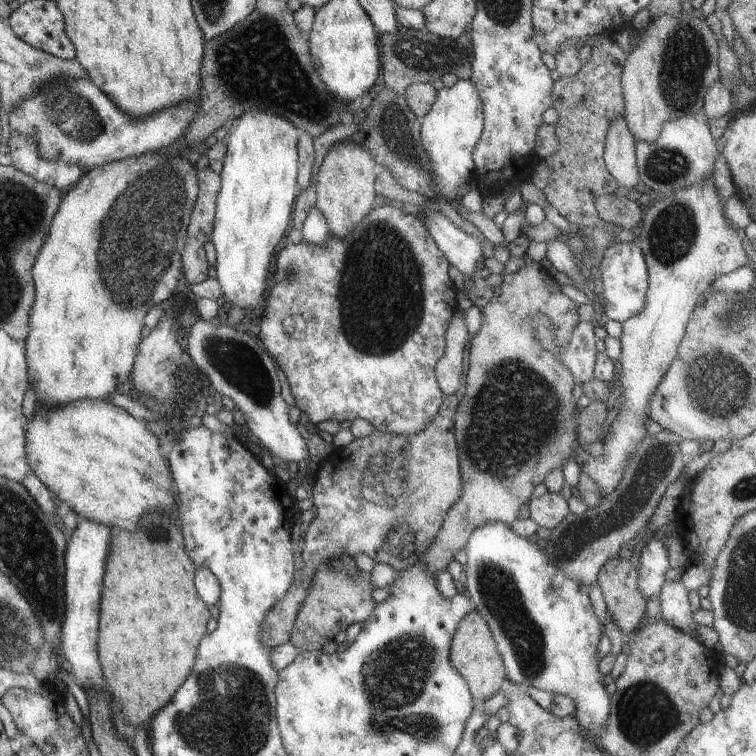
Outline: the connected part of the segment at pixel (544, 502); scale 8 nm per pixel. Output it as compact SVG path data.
M547 490L539 498L531 497L528 505L529 518L540 529L545 529L548 532L569 513L567 502L559 492L555 494Z

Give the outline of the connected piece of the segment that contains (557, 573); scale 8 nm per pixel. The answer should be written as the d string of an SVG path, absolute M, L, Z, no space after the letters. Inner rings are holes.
M485 522L483 526L475 528L469 538L467 538L467 544L462 549L467 557L467 562L462 566L462 570L465 571L465 589L468 593L469 599L471 599L474 605L474 610L483 618L485 624L493 636L497 652L503 662L503 667L506 672L506 680L511 683L516 683L525 687L531 687L540 689L541 691L549 691L553 695L569 696L573 702L575 702L574 718L577 720L578 725L581 728L585 728L587 732L592 732L593 736L599 737L599 734L603 732L603 722L607 720L607 714L609 714L609 697L602 684L603 674L599 673L601 669L599 667L599 656L597 656L597 643L603 636L602 622L599 622L595 612L593 612L593 606L589 602L588 590L589 586L579 584L577 580L571 580L567 578L557 566L553 566L550 562L547 562L545 554L536 548L533 538L521 538L512 532L510 527L505 524L499 524L499 522Z

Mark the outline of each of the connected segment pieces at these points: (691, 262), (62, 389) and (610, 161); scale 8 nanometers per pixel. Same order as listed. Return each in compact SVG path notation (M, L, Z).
M707 178L669 196L655 197L644 210L636 242L647 268L647 290L643 308L620 323L621 352L617 360L621 373L616 378L620 383L617 398L622 403L602 442L601 456L588 454L577 440L578 432L573 434L573 458L581 472L597 486L600 500L615 490L633 450L648 434L644 423L649 420L649 398L677 353L697 297L721 275L748 266L748 256L736 228L729 226L726 216L721 214L723 206L712 180Z
M147 152L138 156L129 156L123 160L107 162L103 166L95 166L83 172L77 183L64 191L57 212L55 212L45 242L31 270L34 286L33 306L29 308L27 318L27 337L24 344L24 358L28 387L35 394L36 410L55 410L63 408L69 402L85 399L103 399L116 392L116 387L129 379L129 372L133 368L133 360L137 354L137 344L143 338L144 329L142 319L151 306L157 306L172 294L182 273L181 252L186 238L186 227L189 223L193 202L197 198L197 180L195 168L179 158L177 154L157 154Z
M622 116L609 122L605 134L603 161L606 172L619 187L631 190L640 184L635 159L635 140Z

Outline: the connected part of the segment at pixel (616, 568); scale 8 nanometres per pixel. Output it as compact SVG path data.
M623 551L605 560L596 576L595 584L601 589L606 615L617 624L623 636L630 635L637 629L646 610L646 600L639 594L636 581L637 567L630 564L627 554Z

